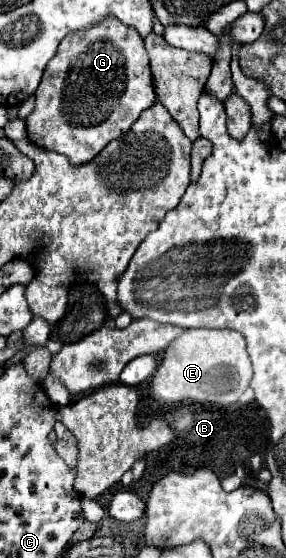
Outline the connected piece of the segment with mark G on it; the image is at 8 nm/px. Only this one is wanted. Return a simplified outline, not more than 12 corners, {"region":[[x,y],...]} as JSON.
{"region":[[106,19],[48,63],[28,141],[88,163],[154,105],[138,31]]}

